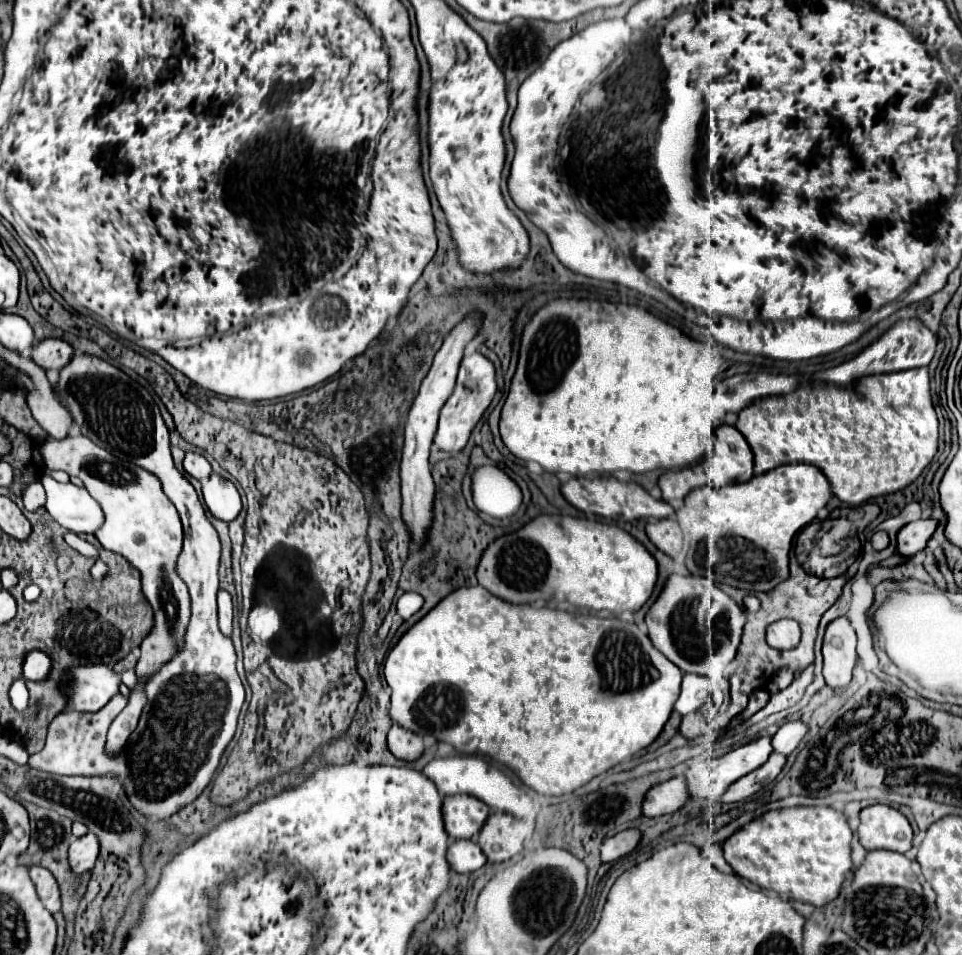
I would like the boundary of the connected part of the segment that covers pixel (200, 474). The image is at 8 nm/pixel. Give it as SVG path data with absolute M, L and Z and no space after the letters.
M186 451L186 457L184 457L184 471L192 477L196 477L198 481L204 481L210 473L212 473L212 467L210 463L200 455L200 453L194 453L194 451Z

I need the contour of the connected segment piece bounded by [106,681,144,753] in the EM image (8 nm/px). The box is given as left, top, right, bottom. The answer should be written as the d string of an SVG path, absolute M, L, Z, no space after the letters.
M142 681L138 683L138 687L134 689L128 707L116 717L116 721L110 725L108 731L108 743L106 749L108 753L116 753L118 749L122 749L122 745L126 743L128 735L134 731L134 725L138 725L138 717L144 705L144 693L142 693Z

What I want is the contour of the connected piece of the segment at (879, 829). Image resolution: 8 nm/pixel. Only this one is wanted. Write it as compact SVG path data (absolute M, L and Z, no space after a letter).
M870 805L860 811L858 841L864 849L890 849L906 853L912 847L912 827L908 819L890 805Z

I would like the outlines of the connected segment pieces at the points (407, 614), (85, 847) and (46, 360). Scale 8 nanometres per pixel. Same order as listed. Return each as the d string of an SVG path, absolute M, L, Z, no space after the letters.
M402 593L396 601L396 611L402 619L410 619L422 605L424 605L424 599L418 593Z
M86 833L84 837L70 843L68 849L68 865L76 875L82 875L94 867L98 857L98 839L94 833Z
M46 339L40 341L34 351L34 361L44 369L64 369L74 355L74 349L70 343L62 339Z

